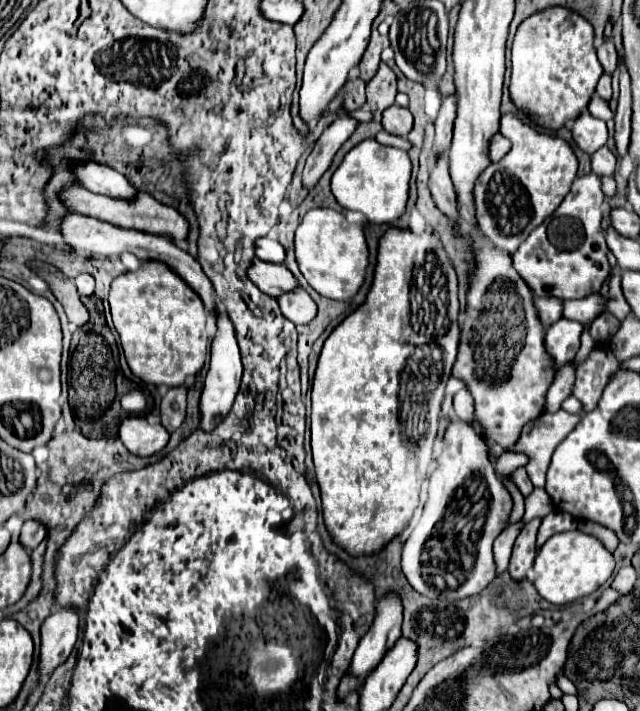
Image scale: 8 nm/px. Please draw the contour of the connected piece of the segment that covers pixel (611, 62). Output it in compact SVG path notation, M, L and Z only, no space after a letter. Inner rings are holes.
M604 42L604 44L598 48L598 58L600 58L600 64L602 64L604 72L608 72L608 74L614 74L614 72L616 72L618 56L616 56L614 42Z

